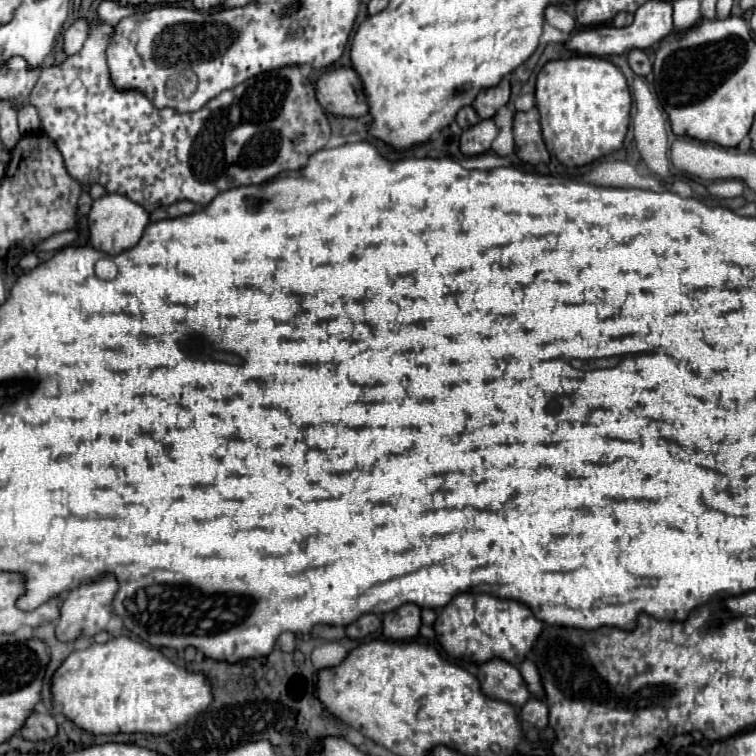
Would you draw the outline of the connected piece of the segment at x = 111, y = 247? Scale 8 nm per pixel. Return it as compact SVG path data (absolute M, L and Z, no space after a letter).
M103 195L101 199L93 201L87 221L89 221L91 247L105 251L109 255L119 255L137 245L145 227L149 225L149 213L141 205L133 203L131 199L127 199L123 195Z

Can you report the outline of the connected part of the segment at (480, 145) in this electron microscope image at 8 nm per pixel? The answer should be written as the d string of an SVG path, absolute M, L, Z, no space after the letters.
M493 119L479 121L477 125L465 129L463 135L461 135L463 155L483 155L483 153L487 153L497 135L499 135L499 129L497 129Z

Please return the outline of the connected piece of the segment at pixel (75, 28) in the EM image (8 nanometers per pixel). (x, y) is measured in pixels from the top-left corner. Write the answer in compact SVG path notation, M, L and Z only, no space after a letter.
M79 19L73 25L69 25L67 31L63 33L63 45L61 45L63 53L65 55L79 53L81 47L83 47L85 37L87 37L87 21L85 19Z

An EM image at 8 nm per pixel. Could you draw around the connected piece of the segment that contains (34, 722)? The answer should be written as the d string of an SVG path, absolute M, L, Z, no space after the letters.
M33 713L21 729L21 735L29 741L53 739L57 735L57 721L47 713Z

